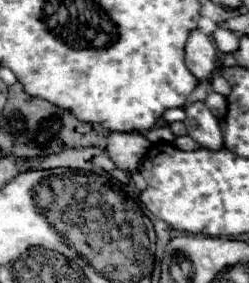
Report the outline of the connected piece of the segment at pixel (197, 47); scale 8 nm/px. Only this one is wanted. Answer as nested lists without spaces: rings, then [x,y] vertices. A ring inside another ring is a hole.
[[[199,29],[189,31],[187,47],[185,47],[185,65],[197,79],[207,79],[211,71],[217,67],[217,49],[209,35]]]

